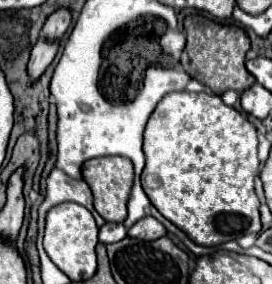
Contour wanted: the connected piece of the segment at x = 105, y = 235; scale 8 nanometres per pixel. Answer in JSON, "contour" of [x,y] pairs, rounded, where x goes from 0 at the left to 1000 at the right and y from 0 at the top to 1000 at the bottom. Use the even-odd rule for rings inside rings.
{"contour":[[[382,785],[368,799],[368,849],[375,856],[434,856],[463,835],[463,799],[449,785]]]}

